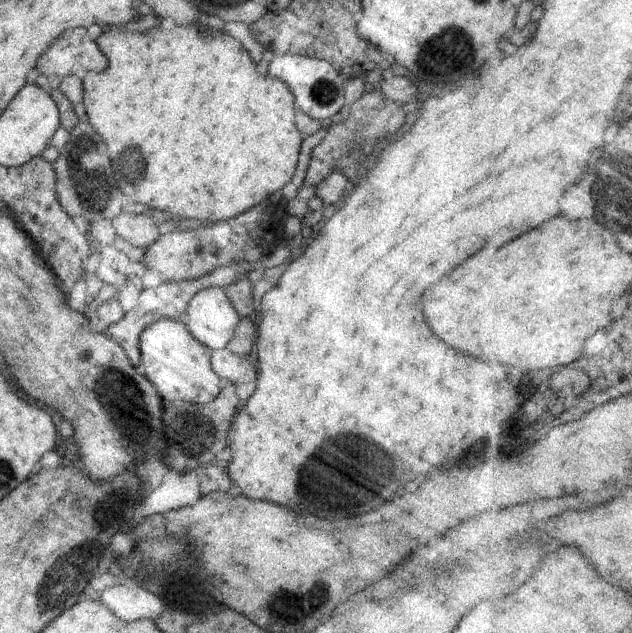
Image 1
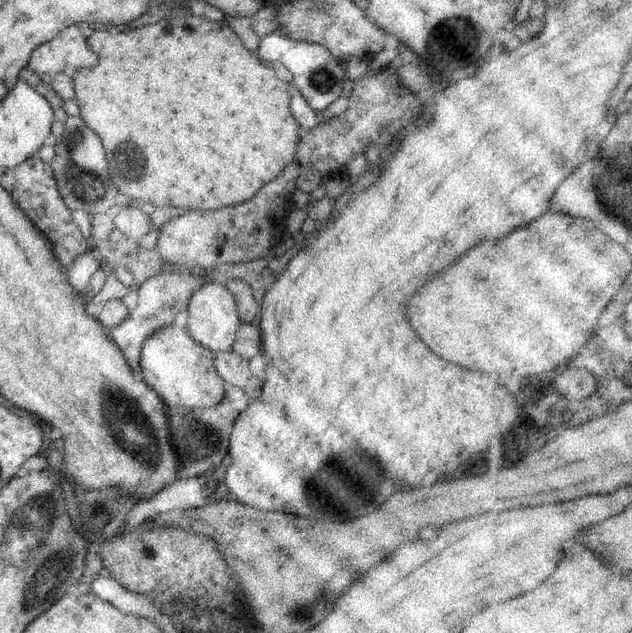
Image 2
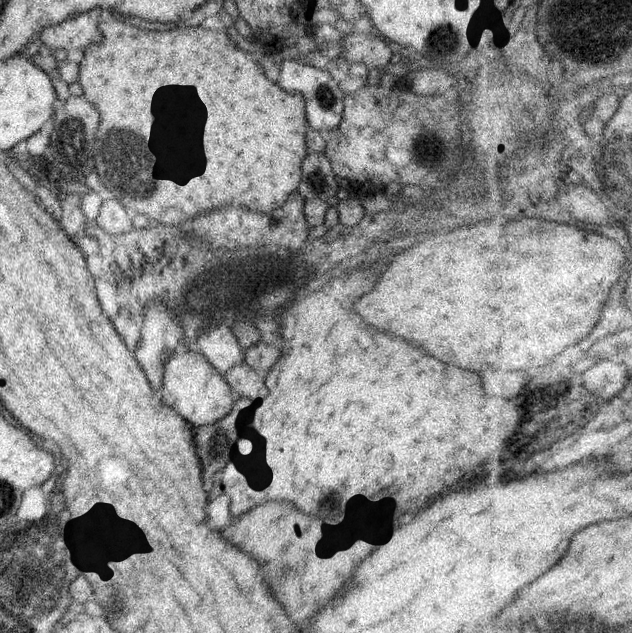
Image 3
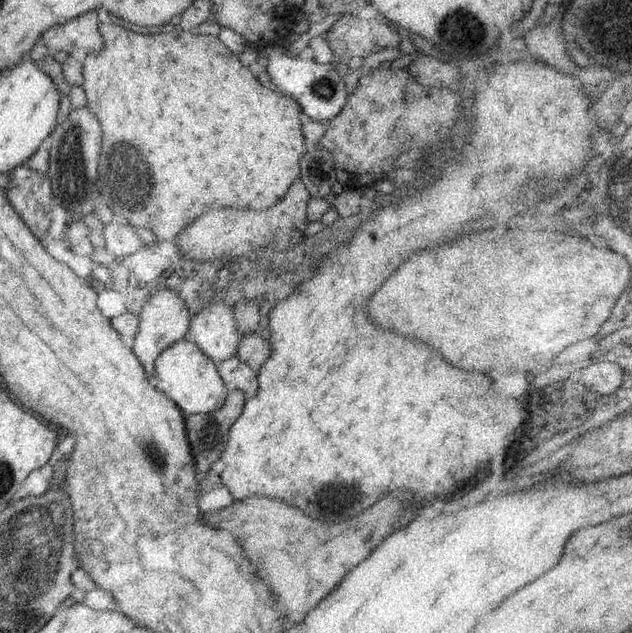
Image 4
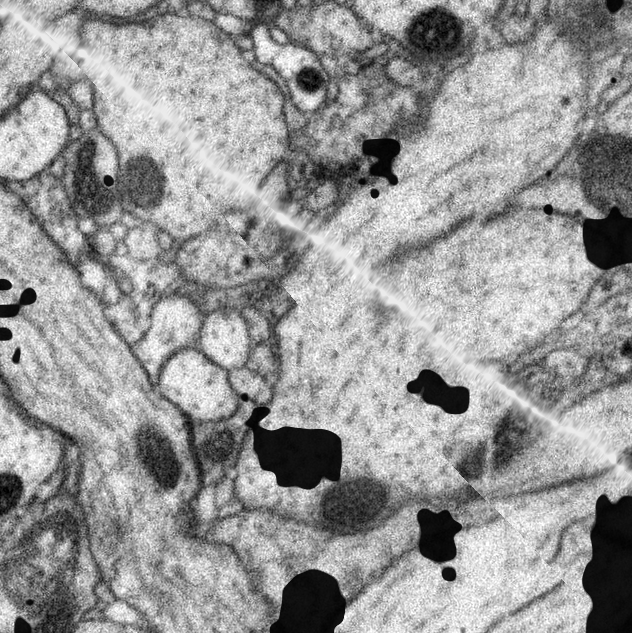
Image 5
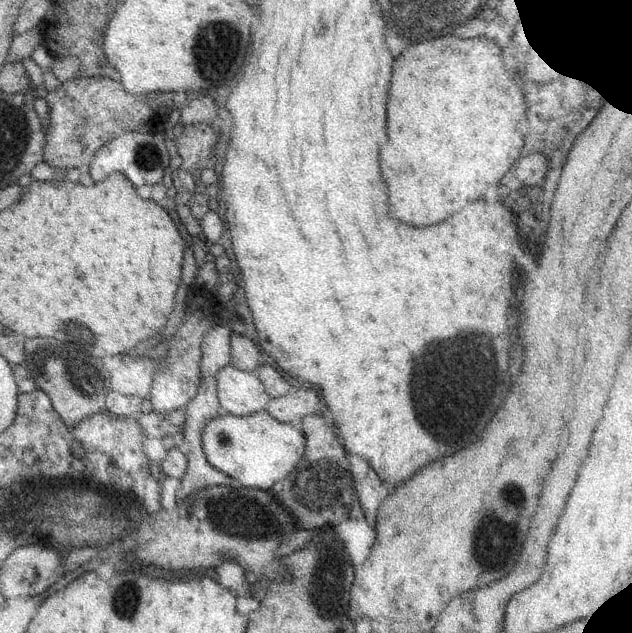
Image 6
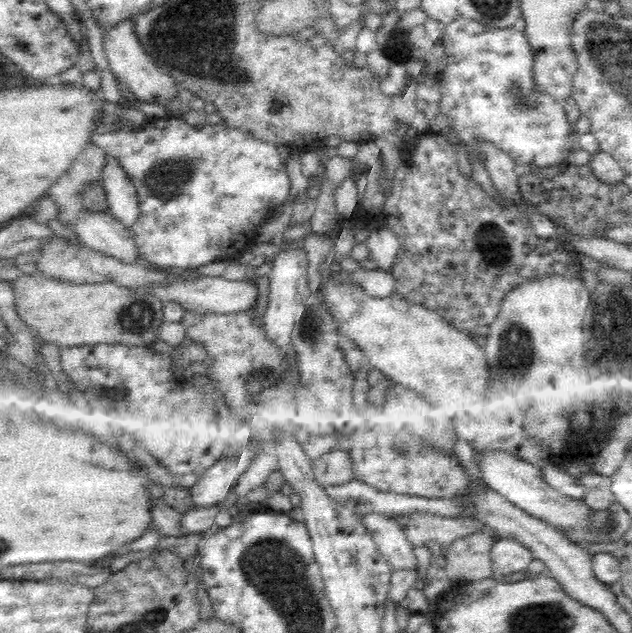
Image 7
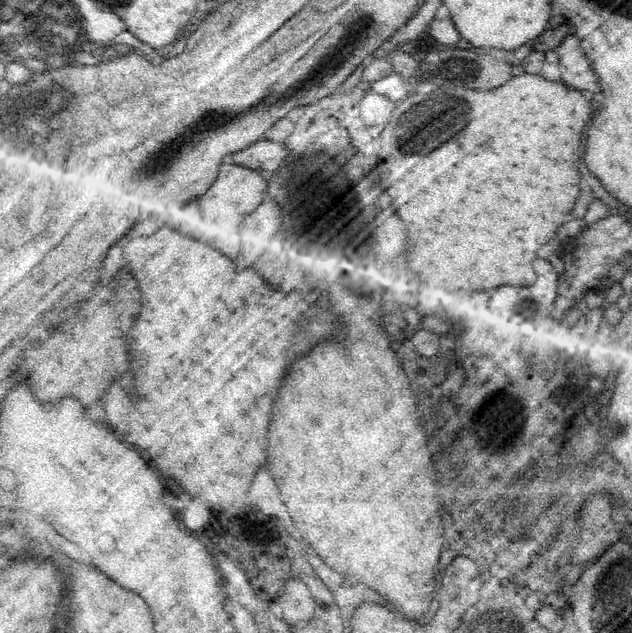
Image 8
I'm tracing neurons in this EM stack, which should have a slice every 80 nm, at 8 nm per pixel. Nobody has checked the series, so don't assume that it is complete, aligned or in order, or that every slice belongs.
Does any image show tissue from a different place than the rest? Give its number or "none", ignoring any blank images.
7

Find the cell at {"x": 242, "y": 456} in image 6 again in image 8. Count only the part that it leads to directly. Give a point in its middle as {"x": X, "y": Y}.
{"x": 238, "y": 190}

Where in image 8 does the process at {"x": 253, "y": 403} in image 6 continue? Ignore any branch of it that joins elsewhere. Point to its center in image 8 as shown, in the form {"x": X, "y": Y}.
{"x": 266, "y": 220}

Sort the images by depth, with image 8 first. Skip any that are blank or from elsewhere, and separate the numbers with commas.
8, 3, 4, 5, 2, 1, 6

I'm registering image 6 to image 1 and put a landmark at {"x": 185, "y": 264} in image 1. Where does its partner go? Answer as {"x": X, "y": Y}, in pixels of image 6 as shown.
{"x": 186, "y": 375}

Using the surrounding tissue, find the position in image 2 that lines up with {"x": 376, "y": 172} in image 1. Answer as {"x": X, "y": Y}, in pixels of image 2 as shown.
{"x": 373, "y": 170}

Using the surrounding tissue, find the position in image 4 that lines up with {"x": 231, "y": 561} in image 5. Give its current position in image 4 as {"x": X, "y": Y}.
{"x": 221, "y": 548}

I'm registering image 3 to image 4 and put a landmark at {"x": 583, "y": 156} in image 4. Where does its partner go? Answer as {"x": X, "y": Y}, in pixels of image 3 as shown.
{"x": 568, "y": 148}

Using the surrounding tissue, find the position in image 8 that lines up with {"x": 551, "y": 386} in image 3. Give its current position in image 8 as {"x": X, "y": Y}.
{"x": 278, "y": 544}

